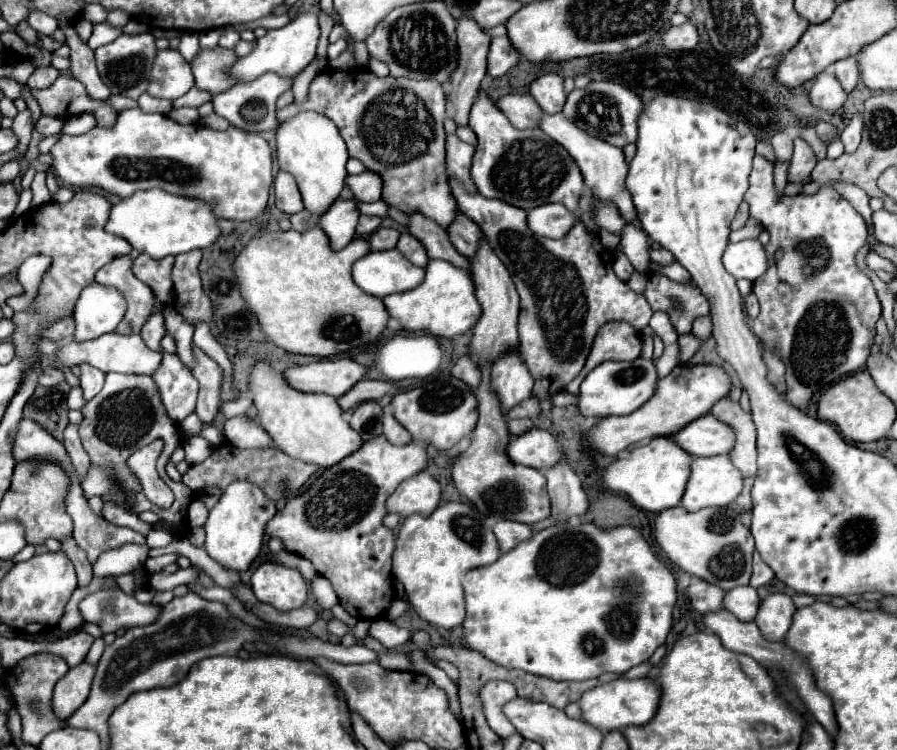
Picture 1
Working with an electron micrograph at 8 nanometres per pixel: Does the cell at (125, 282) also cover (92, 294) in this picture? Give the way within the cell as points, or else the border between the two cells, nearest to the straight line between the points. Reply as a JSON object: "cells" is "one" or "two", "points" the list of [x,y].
{"cells":"two","points":[[95,282],[116,287],[127,300],[128,311],[125,313],[125,318],[117,327],[116,332]]}

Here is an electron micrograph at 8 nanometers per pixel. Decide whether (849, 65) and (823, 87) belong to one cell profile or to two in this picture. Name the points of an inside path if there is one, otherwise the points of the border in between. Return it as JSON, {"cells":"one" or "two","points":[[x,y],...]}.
{"cells":"two","points":[[829,70],[830,72],[833,72],[835,74],[835,77],[838,79],[838,82],[842,87],[842,90],[845,90],[845,93],[848,94]]}

